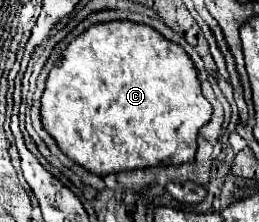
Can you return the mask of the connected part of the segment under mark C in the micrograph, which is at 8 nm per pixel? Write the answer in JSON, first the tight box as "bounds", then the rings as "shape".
{"bounds":[40,20,212,176],"shape":[[[114,20],[114,22],[102,22],[102,24],[90,26],[84,34],[80,34],[78,38],[74,38],[66,46],[66,50],[62,52],[62,60],[50,70],[50,74],[46,78],[46,90],[42,94],[40,116],[42,116],[44,130],[56,140],[56,144],[64,150],[64,154],[68,154],[68,158],[72,158],[74,162],[78,162],[80,166],[84,166],[86,170],[90,170],[94,174],[106,176],[106,174],[114,174],[114,172],[122,172],[122,170],[134,170],[134,168],[194,162],[196,136],[198,136],[198,130],[210,120],[212,106],[202,96],[200,80],[198,80],[198,70],[194,68],[194,62],[190,60],[190,56],[184,52],[182,46],[166,40],[160,32],[156,32],[154,28],[150,28],[146,24],[136,24],[136,22],[128,22],[128,20],[122,20],[122,22]]]}

